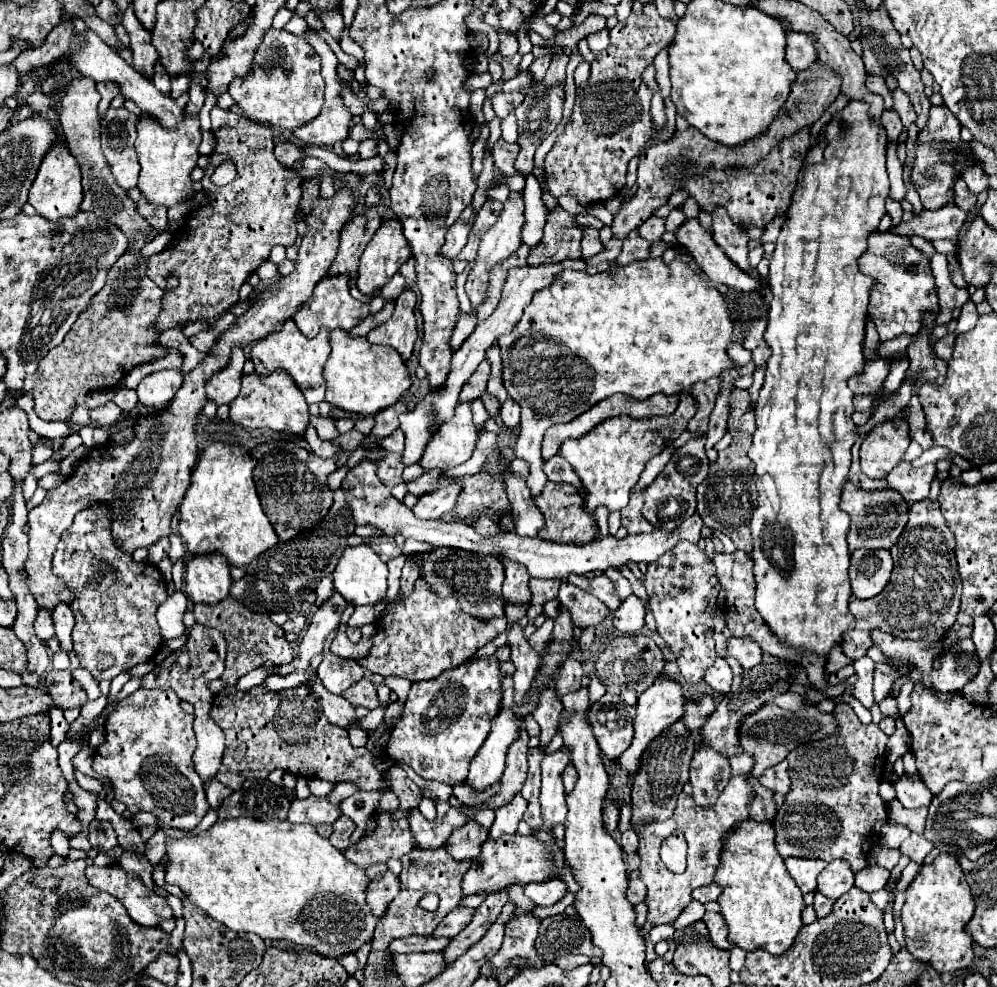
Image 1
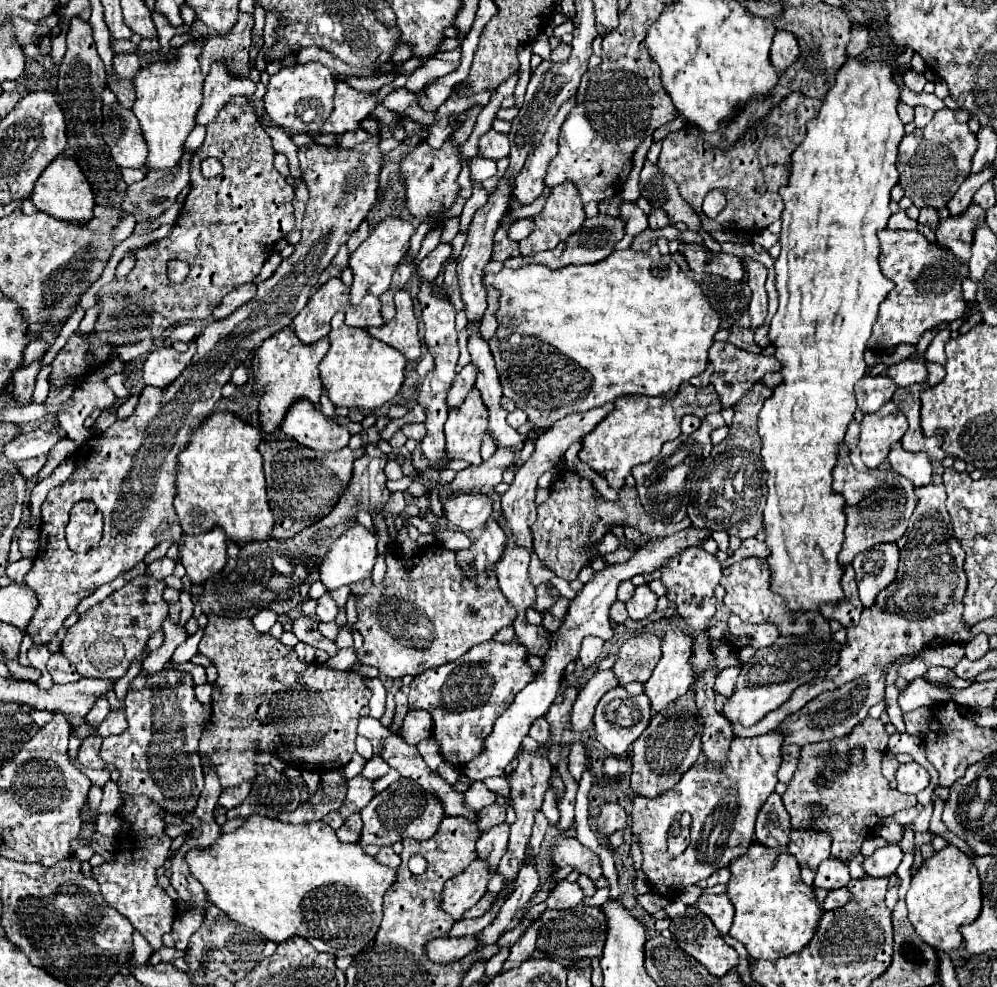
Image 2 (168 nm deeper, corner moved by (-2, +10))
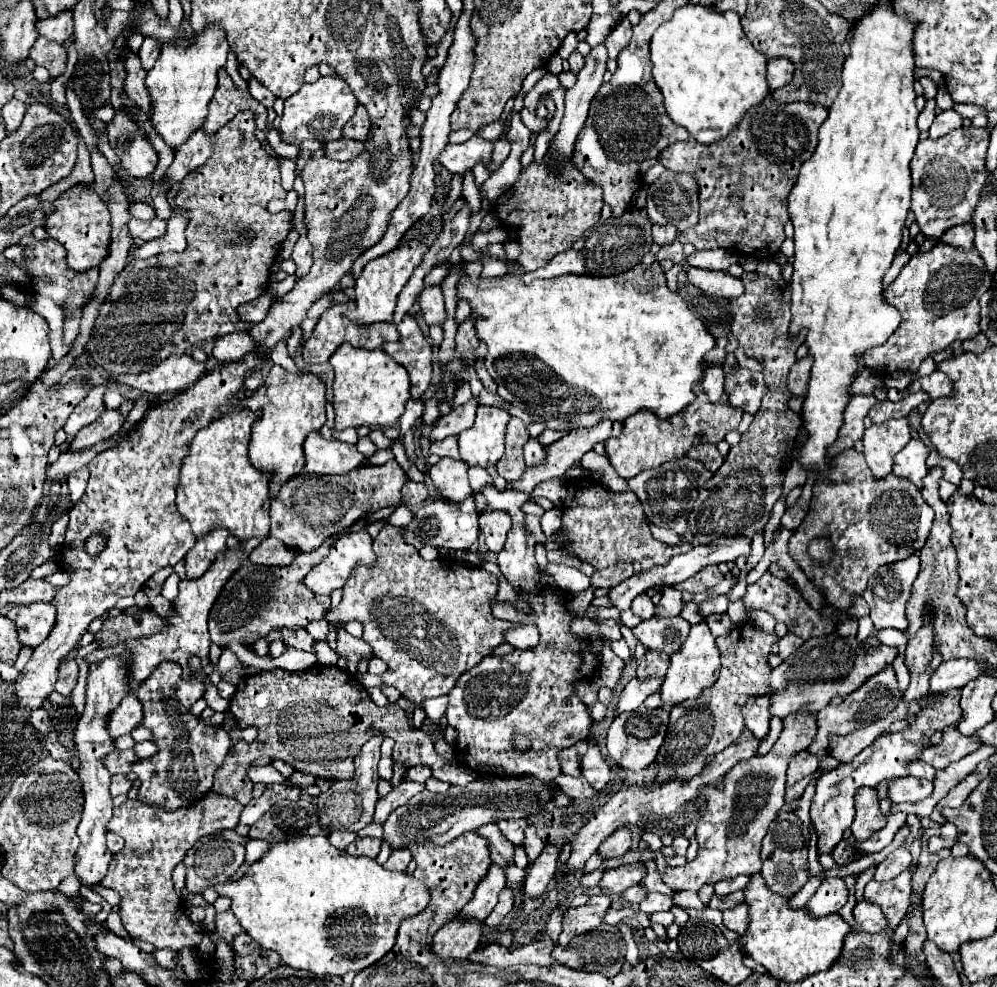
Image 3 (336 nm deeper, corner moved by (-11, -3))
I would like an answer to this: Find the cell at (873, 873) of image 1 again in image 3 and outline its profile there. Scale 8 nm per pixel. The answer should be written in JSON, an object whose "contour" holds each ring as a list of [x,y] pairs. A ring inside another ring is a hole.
{"contour":[[[899,847],[893,853],[889,853],[885,857],[885,861],[881,861],[877,865],[875,881],[889,881],[889,879],[897,877],[901,871],[905,871],[909,865],[911,865],[911,853],[903,847]]]}

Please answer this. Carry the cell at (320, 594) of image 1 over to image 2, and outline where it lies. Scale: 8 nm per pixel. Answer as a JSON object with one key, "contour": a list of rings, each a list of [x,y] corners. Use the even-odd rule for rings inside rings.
{"contour":[[[326,590],[326,594],[320,596],[316,602],[318,602],[318,606],[316,606],[316,616],[318,616],[318,620],[320,620],[320,622],[330,622],[330,620],[334,620],[338,608],[336,608],[336,602],[334,602],[334,598],[330,596],[330,592]]]}

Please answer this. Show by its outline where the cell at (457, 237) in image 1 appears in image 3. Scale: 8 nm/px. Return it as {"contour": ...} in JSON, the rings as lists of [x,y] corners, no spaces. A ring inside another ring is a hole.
{"contour":[[[431,287],[425,289],[419,297],[421,309],[423,309],[423,319],[427,325],[443,325],[447,319],[445,303],[443,303],[443,293],[441,287]]]}

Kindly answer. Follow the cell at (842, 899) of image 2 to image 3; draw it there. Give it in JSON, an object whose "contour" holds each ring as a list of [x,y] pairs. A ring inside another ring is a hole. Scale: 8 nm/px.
{"contour":[[[859,901],[853,909],[855,921],[867,931],[867,933],[881,933],[887,931],[887,919],[883,917],[883,911],[879,905],[873,905],[869,901]]]}

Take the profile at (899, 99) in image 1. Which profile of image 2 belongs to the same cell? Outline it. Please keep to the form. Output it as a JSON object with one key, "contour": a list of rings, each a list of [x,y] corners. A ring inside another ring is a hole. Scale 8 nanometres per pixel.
{"contour":[[[908,70],[906,74],[902,74],[902,78],[904,78],[904,86],[906,86],[908,90],[916,92],[916,94],[920,94],[920,92],[924,90],[924,84],[928,82],[924,74],[920,74],[920,72],[914,72],[914,70]]]}

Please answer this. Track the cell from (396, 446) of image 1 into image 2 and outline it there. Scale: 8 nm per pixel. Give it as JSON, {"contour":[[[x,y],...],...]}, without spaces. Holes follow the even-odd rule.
{"contour":[[[404,424],[404,426],[400,428],[400,432],[402,432],[406,438],[414,438],[416,442],[420,442],[420,440],[424,438],[424,434],[426,434],[424,424]]]}

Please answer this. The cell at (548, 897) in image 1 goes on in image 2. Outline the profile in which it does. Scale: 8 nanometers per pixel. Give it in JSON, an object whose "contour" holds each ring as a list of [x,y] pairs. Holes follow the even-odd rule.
{"contour":[[[560,880],[554,886],[554,890],[548,894],[546,904],[548,904],[548,908],[554,908],[554,910],[568,910],[568,908],[574,908],[576,904],[580,904],[582,898],[584,898],[584,892],[578,884]]]}

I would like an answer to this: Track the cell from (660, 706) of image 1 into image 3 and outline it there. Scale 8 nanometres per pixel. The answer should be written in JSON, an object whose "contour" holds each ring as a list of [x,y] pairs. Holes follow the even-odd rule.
{"contour":[[[703,621],[699,625],[693,625],[691,631],[689,631],[689,637],[685,639],[685,643],[681,647],[681,651],[671,655],[671,663],[669,663],[669,669],[667,669],[667,675],[665,675],[665,683],[661,687],[663,701],[667,705],[677,705],[685,699],[697,699],[699,693],[705,687],[711,687],[711,683],[717,681],[719,669],[721,669],[719,649],[715,645],[715,637],[711,635],[707,623]]]}

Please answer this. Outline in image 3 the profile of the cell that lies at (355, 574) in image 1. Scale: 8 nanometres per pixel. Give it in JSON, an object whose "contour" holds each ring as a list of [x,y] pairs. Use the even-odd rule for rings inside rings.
{"contour":[[[367,531],[343,533],[333,541],[329,555],[303,577],[303,583],[317,595],[329,595],[333,589],[341,589],[357,563],[373,565],[375,553],[371,543],[373,539]]]}

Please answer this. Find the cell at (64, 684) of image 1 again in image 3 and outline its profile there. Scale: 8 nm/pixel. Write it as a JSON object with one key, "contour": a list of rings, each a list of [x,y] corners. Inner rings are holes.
{"contour":[[[75,659],[63,661],[63,663],[59,665],[59,679],[57,679],[57,683],[55,683],[55,691],[61,693],[61,695],[65,695],[65,697],[71,695],[75,683],[77,683],[77,671],[79,671],[79,667],[77,667]]]}

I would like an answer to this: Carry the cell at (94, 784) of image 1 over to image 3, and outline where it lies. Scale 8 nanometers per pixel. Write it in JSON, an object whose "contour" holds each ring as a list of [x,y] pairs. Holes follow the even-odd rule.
{"contour":[[[113,751],[105,757],[105,767],[109,769],[111,775],[127,775],[131,773],[131,765],[139,761],[135,751]]]}

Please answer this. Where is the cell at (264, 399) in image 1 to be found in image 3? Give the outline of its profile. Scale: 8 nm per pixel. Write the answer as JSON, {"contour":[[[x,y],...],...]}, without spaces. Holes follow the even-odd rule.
{"contour":[[[311,433],[303,445],[305,471],[313,475],[343,475],[365,463],[355,445],[325,441],[321,433]]]}

